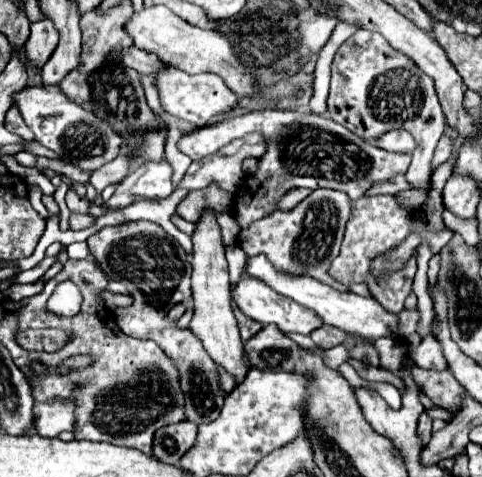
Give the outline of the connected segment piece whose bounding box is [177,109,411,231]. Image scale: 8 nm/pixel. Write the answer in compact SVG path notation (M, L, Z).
M261 109L261 111L251 111L239 117L231 117L225 121L219 121L215 125L203 127L193 135L181 137L177 147L181 153L189 155L193 161L213 155L215 151L223 149L227 143L231 143L231 139L243 137L245 133L259 133L263 135L263 139L267 139L267 151L265 155L259 159L259 167L257 171L247 177L239 189L239 203L235 203L235 223L237 227L243 231L247 229L253 221L263 219L265 215L271 215L277 209L277 203L281 201L281 197L295 187L307 187L307 189L319 189L319 187L327 187L327 189L337 189L337 191L345 191L351 201L367 195L367 191L373 187L373 183L377 181L387 181L393 179L395 175L403 175L407 173L407 165L411 163L411 155L409 153L391 153L379 147L373 147L369 143L365 143L361 137L357 137L355 133L347 131L343 125L335 123L329 117L323 115L315 115L311 111L281 111L281 109Z

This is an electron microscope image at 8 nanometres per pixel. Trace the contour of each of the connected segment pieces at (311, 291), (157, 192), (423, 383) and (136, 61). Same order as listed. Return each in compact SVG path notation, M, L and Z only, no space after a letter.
M259 253L255 257L247 257L243 271L255 279L261 279L263 283L267 283L277 293L291 297L299 305L315 311L319 315L319 319L323 319L323 323L339 327L341 331L357 333L359 337L365 337L365 339L377 339L381 335L399 337L397 335L397 315L387 313L373 297L359 297L351 291L347 291L347 293L337 291L337 289L333 289L333 287L329 287L329 285L325 285L325 283L321 283L309 275L291 275L291 273L277 271L275 265L263 253Z
M163 159L159 163L145 163L143 167L129 173L115 189L113 197L107 201L111 209L127 207L135 197L169 197L173 193L173 169Z
M411 363L411 371L413 371L413 379L415 383L421 387L421 391L439 407L453 411L457 407L463 405L465 399L465 391L463 387L457 383L457 379L451 375L451 371L429 371L429 369L421 369L415 363Z
M125 47L121 51L121 59L123 59L123 63L127 67L135 69L139 75L151 75L151 73L155 73L155 71L159 71L163 67L159 57L155 57L151 53L145 53L145 51L137 49L137 47Z

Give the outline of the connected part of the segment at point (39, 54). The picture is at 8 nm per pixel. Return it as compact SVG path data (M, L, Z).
M43 17L31 23L31 35L25 43L29 63L35 67L41 67L49 59L49 55L55 51L57 39L59 39L59 33L55 31L55 25L51 23L49 17Z

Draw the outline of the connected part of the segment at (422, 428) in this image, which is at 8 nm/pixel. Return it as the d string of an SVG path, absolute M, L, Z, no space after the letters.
M421 413L417 424L417 435L423 439L423 445L429 443L432 436L432 419L427 413Z

